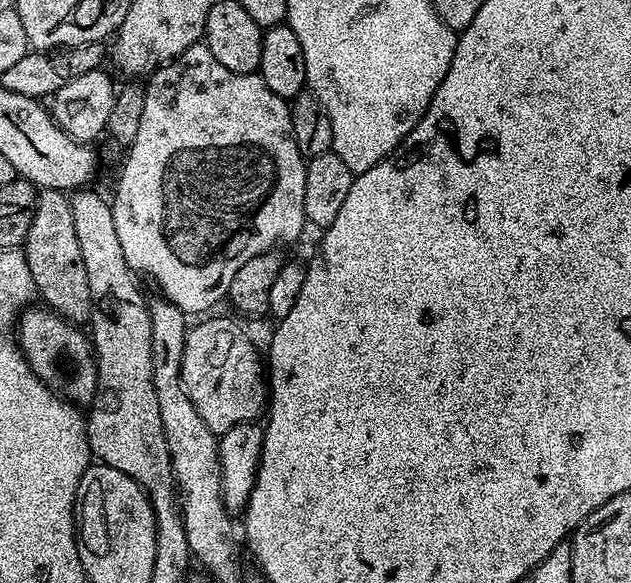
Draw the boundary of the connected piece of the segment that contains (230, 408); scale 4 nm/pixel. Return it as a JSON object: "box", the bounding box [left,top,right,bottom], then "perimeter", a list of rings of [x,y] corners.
{"box":[183,317,269,435],"perimeter":[[[211,317],[187,330],[183,356],[183,389],[193,407],[217,435],[229,432],[235,425],[251,423],[264,412],[269,401],[265,365],[259,362],[260,350],[253,347],[244,326],[227,317]]]}

